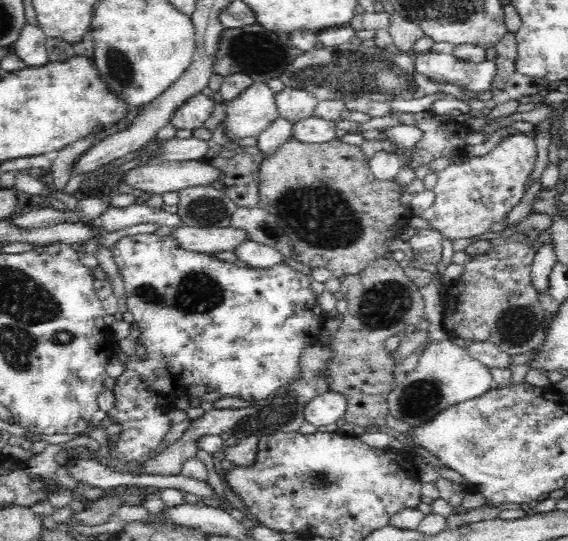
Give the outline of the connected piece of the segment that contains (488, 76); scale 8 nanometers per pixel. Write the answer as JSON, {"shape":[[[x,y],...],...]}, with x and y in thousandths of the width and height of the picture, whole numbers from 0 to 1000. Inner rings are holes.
{"shape":[[[762,91],[734,96],[725,105],[725,122],[731,135],[755,153],[794,153],[827,172],[859,168],[864,150],[875,142],[868,113],[833,116],[798,100],[769,98]]]}

